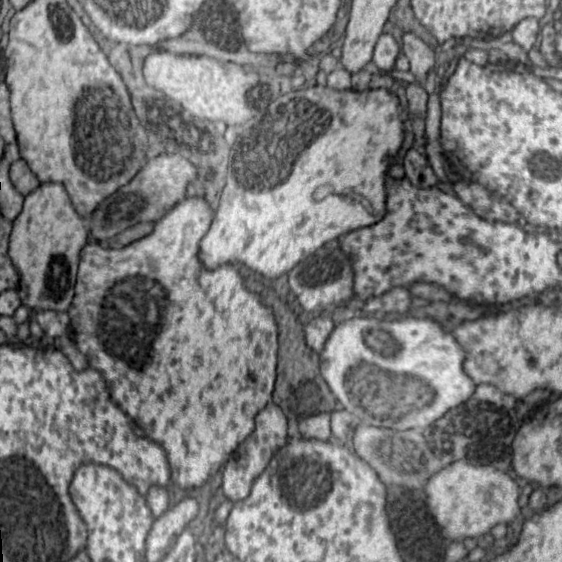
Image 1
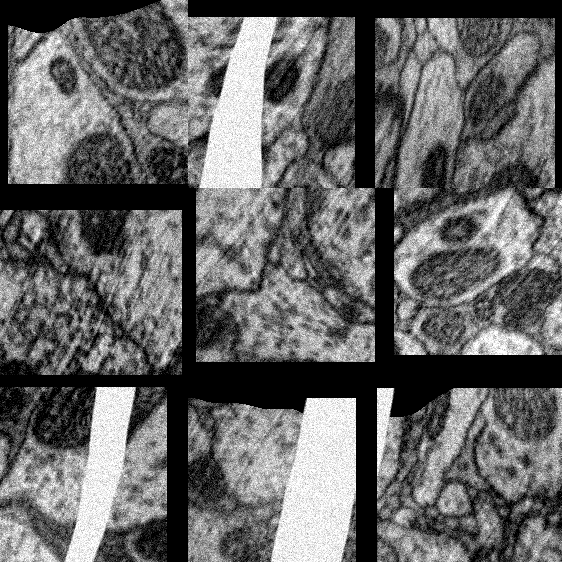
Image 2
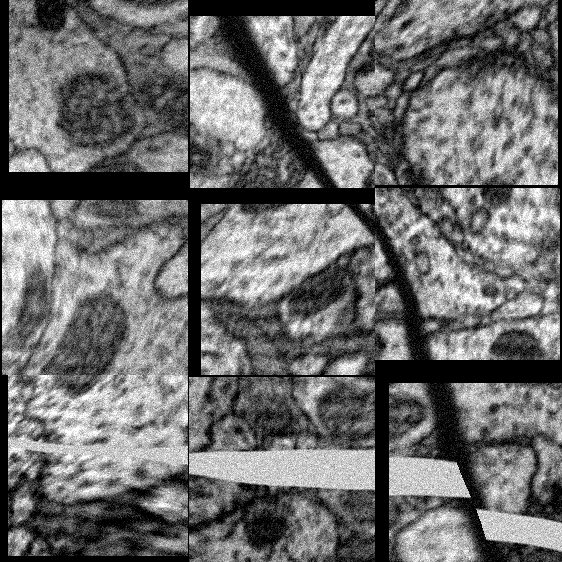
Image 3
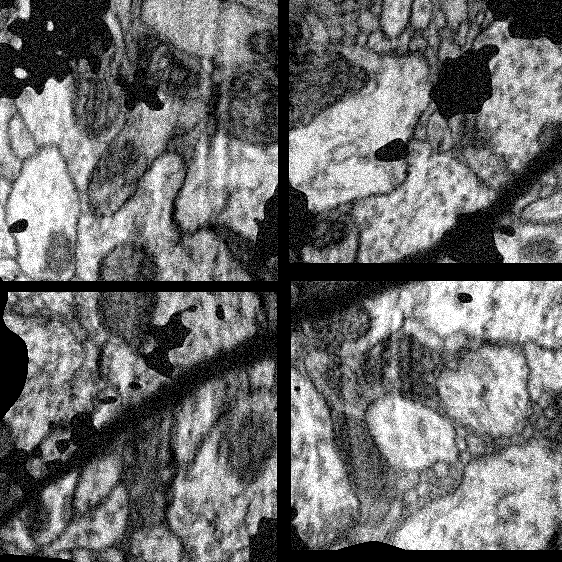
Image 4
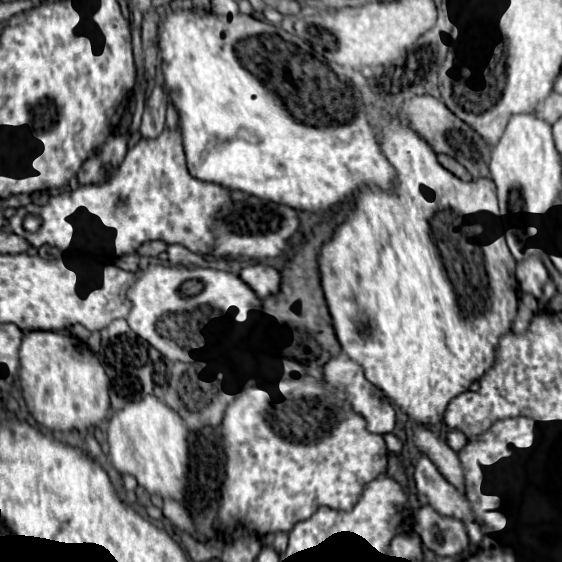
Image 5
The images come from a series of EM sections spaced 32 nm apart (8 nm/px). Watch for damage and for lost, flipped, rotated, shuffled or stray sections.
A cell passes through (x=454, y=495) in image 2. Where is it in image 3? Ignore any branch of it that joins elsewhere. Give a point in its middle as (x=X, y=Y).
(x=343, y=103)

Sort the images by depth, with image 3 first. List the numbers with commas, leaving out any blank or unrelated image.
3, 4, 1, 5, 2

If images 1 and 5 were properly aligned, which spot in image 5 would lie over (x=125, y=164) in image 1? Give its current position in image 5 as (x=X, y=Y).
(x=458, y=100)

